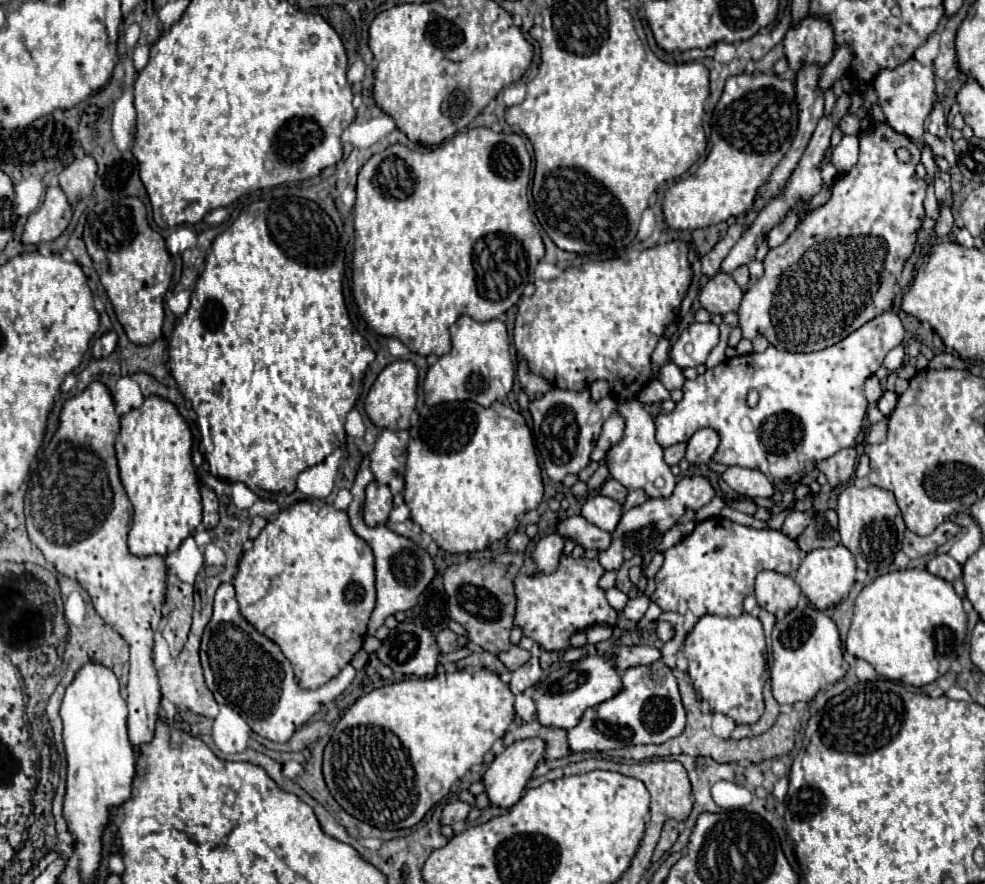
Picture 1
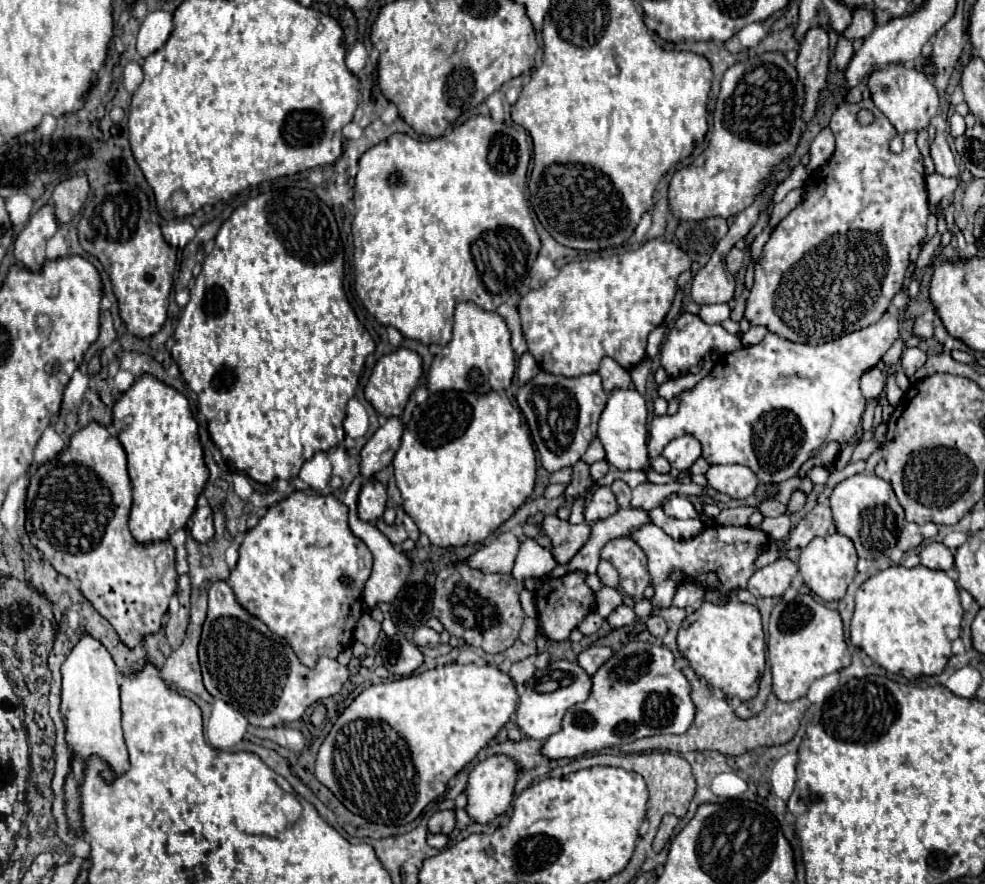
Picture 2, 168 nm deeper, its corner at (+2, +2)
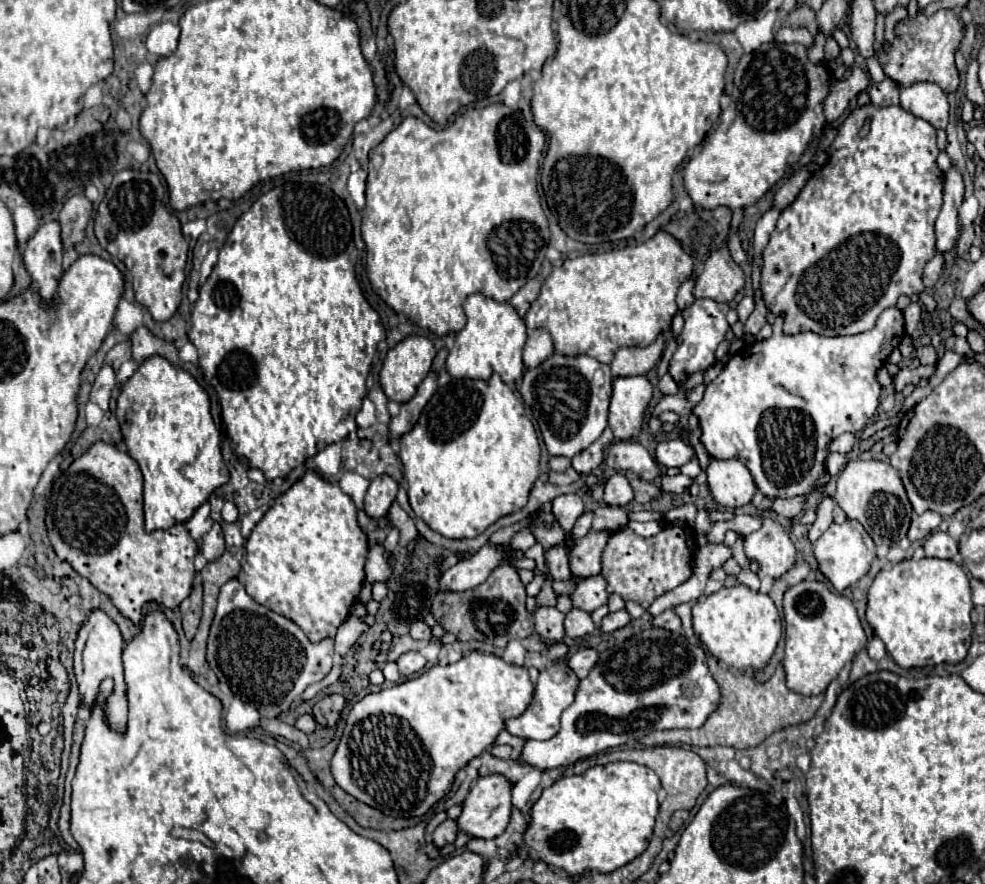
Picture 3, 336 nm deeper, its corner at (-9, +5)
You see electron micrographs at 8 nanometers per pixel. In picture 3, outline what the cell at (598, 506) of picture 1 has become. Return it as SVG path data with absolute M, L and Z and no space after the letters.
M621 472L613 474L605 484L603 502L609 506L627 506L631 500L633 500L633 490L627 476Z

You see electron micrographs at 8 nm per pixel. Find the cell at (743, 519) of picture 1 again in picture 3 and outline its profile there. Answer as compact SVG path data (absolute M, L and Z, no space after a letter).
M763 518L763 526L757 532L751 532L749 536L743 538L743 546L745 546L747 560L757 562L757 566L759 566L757 576L759 578L763 578L763 576L779 578L781 574L785 574L795 564L795 546L789 540L789 532L771 518Z

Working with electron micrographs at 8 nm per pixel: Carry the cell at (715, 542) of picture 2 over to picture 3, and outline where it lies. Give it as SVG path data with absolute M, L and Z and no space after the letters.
M631 520L627 526L629 526L633 532L637 532L639 536L645 536L645 538L655 536L655 534L661 530L661 524L659 524L659 522L635 522L635 520Z

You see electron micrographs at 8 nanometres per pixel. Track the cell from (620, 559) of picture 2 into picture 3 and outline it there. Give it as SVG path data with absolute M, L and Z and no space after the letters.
M665 524L663 530L651 538L637 536L631 528L617 530L609 536L601 556L601 576L607 580L607 592L619 594L625 602L633 600L649 608L655 598L677 588L693 574L693 548L689 546L691 530L675 524Z

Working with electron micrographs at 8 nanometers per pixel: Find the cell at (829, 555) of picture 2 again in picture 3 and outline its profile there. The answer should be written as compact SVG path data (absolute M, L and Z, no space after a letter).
M847 518L843 524L833 522L823 532L823 536L815 542L815 558L819 562L819 570L831 580L835 590L843 592L847 586L855 584L869 572L869 566L875 560L875 544L861 526L861 522Z

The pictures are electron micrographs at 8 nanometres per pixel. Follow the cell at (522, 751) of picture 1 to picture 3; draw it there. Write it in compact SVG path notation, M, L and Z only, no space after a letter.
M499 774L477 778L477 782L471 786L471 792L465 798L463 810L457 818L459 832L465 832L471 838L483 838L483 840L497 838L507 828L511 808L513 808L513 804L511 804L511 782L507 778L503 778Z

